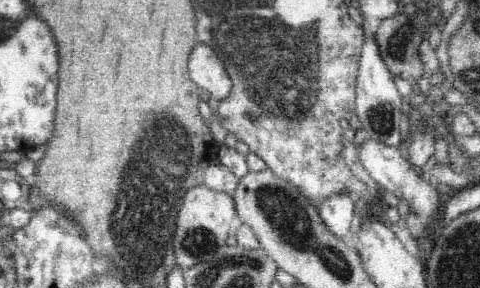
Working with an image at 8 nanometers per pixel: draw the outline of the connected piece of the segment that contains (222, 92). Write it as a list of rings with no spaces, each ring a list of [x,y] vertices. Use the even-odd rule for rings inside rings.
[[[197,41],[196,46],[192,48],[192,54],[188,58],[189,77],[203,91],[208,90],[212,99],[224,100],[232,94],[232,79],[224,67],[224,63],[218,58],[218,55],[204,43]]]

